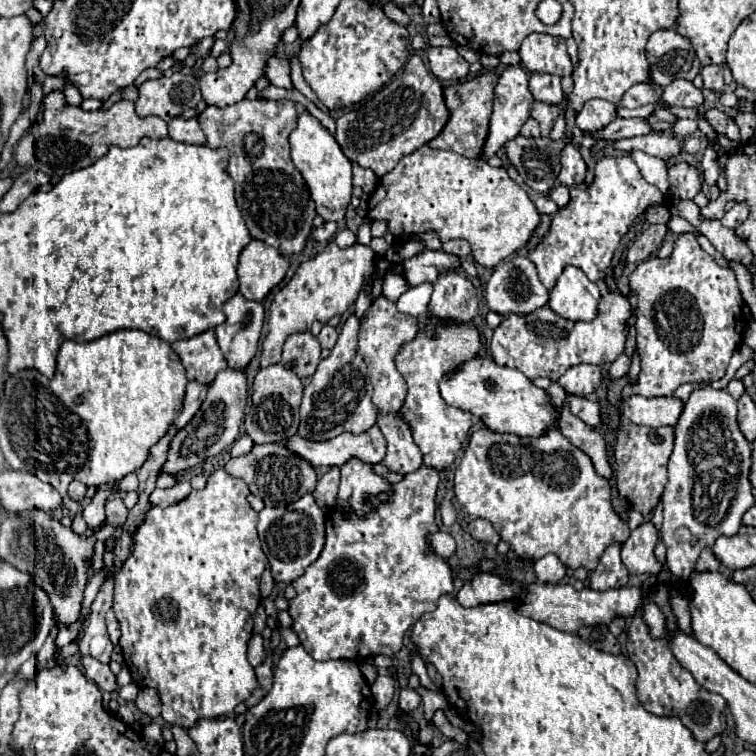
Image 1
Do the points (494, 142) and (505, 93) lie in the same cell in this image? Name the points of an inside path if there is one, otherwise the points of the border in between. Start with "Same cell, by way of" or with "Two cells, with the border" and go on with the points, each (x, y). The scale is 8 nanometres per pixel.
Same cell, by way of (498, 128)

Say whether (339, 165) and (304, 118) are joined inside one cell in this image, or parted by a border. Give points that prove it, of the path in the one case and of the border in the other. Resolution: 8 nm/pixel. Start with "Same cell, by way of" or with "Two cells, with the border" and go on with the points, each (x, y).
Same cell, by way of (320, 136)

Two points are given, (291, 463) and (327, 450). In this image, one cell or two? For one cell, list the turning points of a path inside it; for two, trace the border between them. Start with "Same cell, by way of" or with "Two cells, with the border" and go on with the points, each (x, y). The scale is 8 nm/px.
Two cells, with the border (286, 444), (288, 449), (291, 449), (296, 455), (300, 455), (302, 459), (308, 461), (315, 468)

